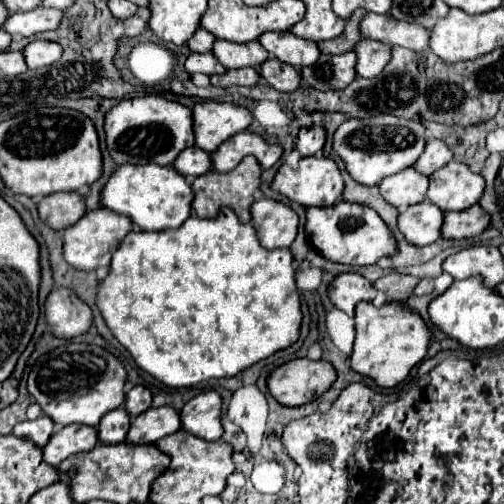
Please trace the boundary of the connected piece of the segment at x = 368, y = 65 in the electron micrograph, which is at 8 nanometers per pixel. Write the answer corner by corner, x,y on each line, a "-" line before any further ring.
359,40
353,52
357,54
355,72
357,76
363,76
363,78
375,78
391,56
389,46
383,42
375,42
375,40

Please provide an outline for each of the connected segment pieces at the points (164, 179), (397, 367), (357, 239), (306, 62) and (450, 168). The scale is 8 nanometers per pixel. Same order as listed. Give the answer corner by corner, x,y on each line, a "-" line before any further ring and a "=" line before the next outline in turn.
123,164
109,178
103,190
103,206
125,214
141,230
165,230
179,228
191,216
193,188
183,174
173,166
159,164
=
359,302
355,308
355,322
357,336
351,354
351,368
373,378
381,388
393,388
405,380
411,368
427,356
431,330
413,308
399,302
389,302
381,308
375,308
371,302
=
345,200
327,208
307,208
305,234
327,260
339,264
369,266
375,264
379,258
393,256
397,250
397,240
393,232
373,208
=
263,32
257,40
271,56
295,68
311,66
319,58
315,42
291,36
291,32
=
449,162
429,176
427,200
447,210
467,210
477,204
485,190
485,178
463,162

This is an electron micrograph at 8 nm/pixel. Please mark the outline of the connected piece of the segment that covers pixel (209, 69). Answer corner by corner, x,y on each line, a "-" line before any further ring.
211,52
191,54
185,60
185,70
189,74
195,74
195,72
203,72
203,74
223,74
225,72
225,68
211,56

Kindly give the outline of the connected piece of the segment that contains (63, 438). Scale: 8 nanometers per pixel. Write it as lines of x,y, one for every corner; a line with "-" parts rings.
69,424
59,428
47,446
43,448
43,458
51,466
59,466
65,458
77,452
89,452
97,446
97,428
85,424

